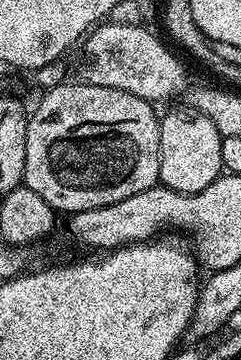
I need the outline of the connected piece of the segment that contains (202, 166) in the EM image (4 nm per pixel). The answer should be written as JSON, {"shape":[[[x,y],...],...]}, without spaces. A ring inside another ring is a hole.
{"shape":[[[181,103],[160,117],[160,184],[179,193],[197,193],[214,183],[225,172],[222,143],[218,127],[202,111]]]}

